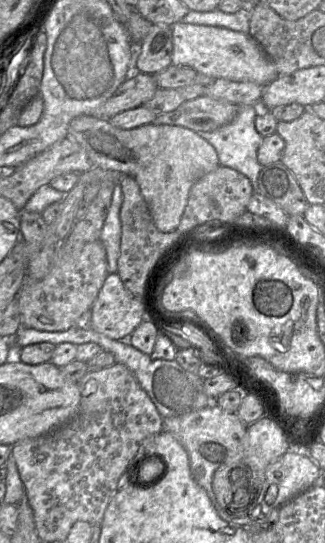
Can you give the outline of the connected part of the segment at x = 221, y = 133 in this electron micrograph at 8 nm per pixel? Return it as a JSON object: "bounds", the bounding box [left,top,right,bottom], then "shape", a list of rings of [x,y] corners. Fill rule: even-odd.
{"bounds":[198,105,262,193],"shape":[[[238,105],[238,112],[234,119],[212,132],[198,132],[216,150],[219,164],[232,168],[245,175],[251,182],[253,193],[258,192],[258,175],[262,166],[257,160],[257,150],[262,142],[262,136],[255,128],[255,119],[260,105]]]}

